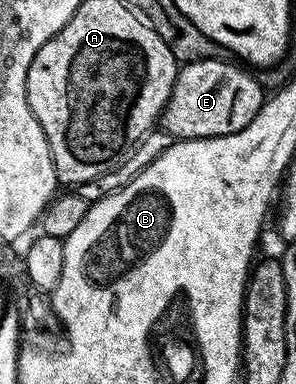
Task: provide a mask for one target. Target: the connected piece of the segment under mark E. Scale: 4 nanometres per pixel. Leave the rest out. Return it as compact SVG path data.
M209 57L206 61L189 61L186 65L184 62L178 68L175 87L160 119L160 124L170 137L183 141L222 137L243 131L243 127L255 119L263 104L261 85L248 73L248 68L229 61L216 61Z

